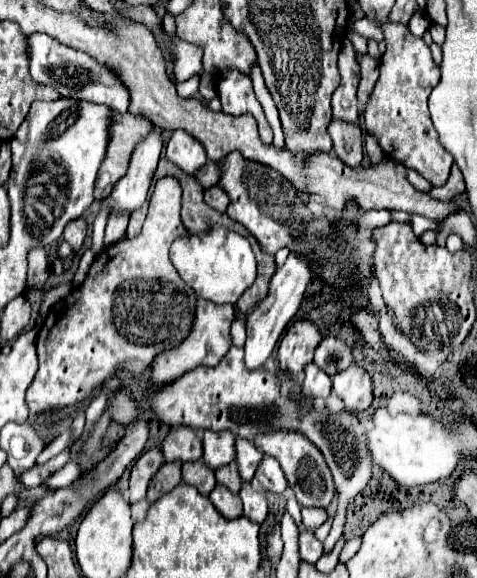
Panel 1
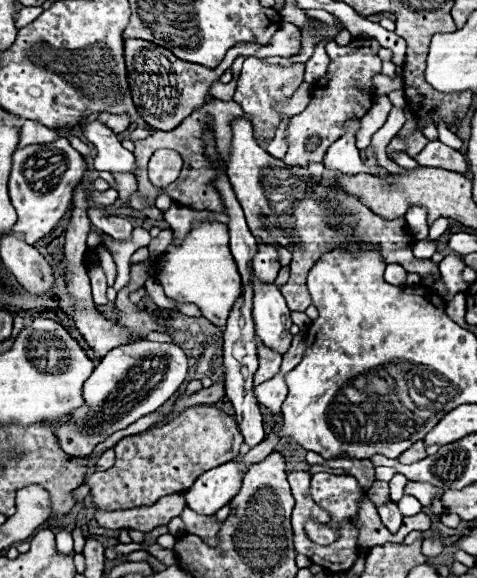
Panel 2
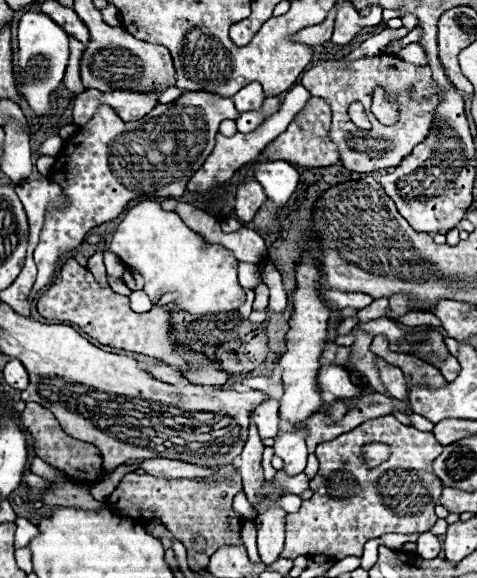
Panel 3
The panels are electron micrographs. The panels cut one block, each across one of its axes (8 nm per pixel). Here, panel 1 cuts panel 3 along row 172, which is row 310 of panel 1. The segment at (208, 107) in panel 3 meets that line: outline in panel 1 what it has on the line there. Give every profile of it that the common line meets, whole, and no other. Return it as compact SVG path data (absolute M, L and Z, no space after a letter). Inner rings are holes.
M172 176L160 178L150 196L150 208L142 232L136 238L124 238L106 246L96 256L86 280L50 308L36 340L40 368L26 394L30 414L44 414L48 410L62 410L76 404L88 398L96 386L102 386L106 378L118 372L140 376L146 368L150 368L156 354L180 344L180 340L188 334L196 310L196 296L192 292L188 296L184 294L182 288L188 286L180 274L176 274L176 268L168 258L172 242L188 234L180 222L180 198L182 190L178 180Z

